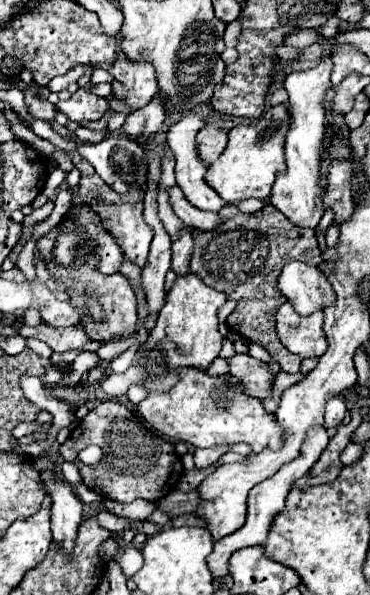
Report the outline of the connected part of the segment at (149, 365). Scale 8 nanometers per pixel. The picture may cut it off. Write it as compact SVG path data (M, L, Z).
M189 272L185 276L177 276L171 290L167 292L167 302L159 312L159 320L149 334L147 344L135 354L135 364L123 374L111 374L101 380L101 388L111 396L119 398L127 394L131 384L145 384L149 390L169 390L177 382L175 368L193 366L205 370L221 350L221 334L217 312L227 302L227 296Z

